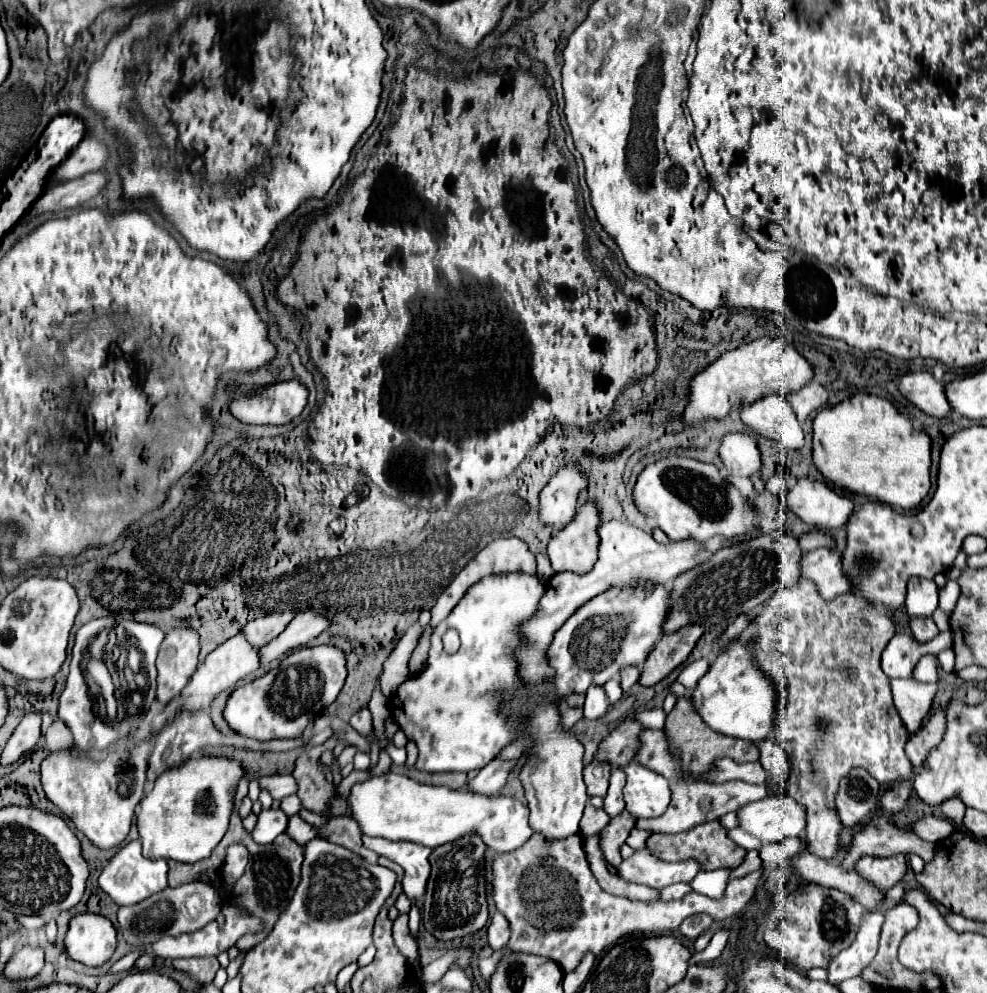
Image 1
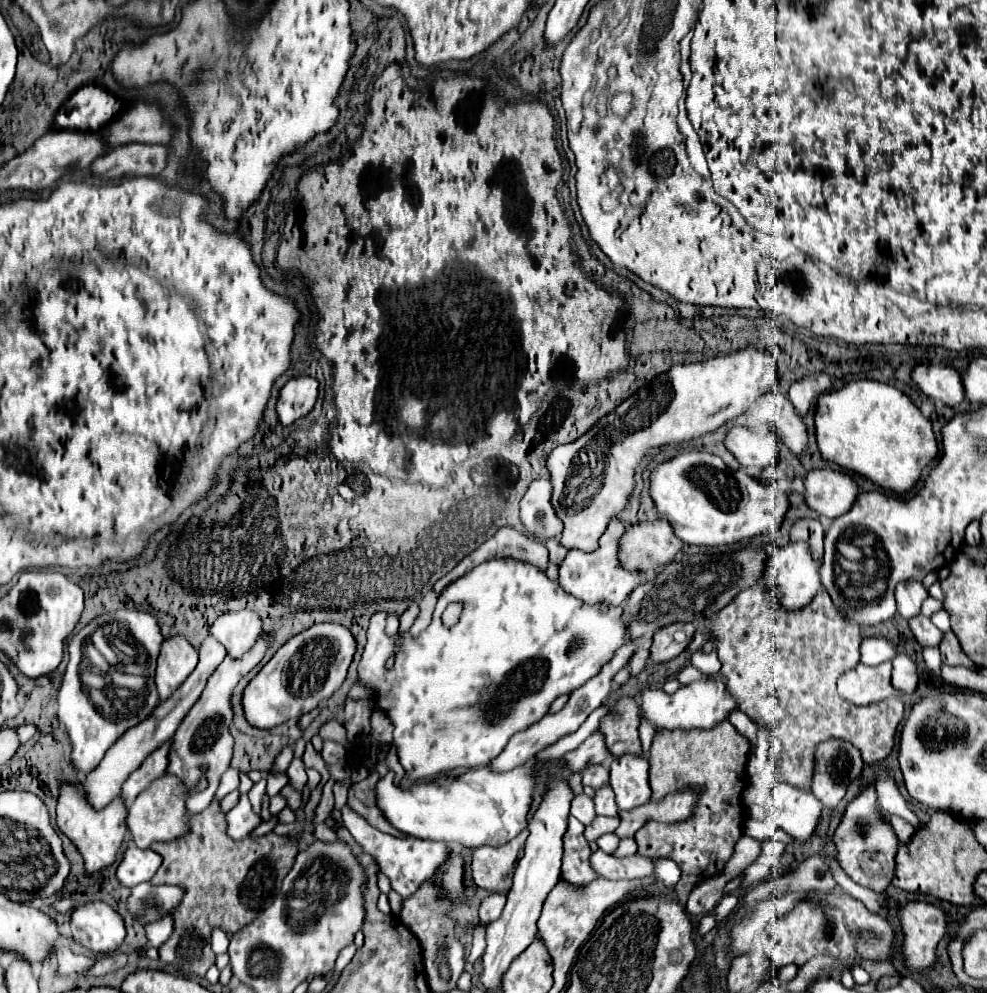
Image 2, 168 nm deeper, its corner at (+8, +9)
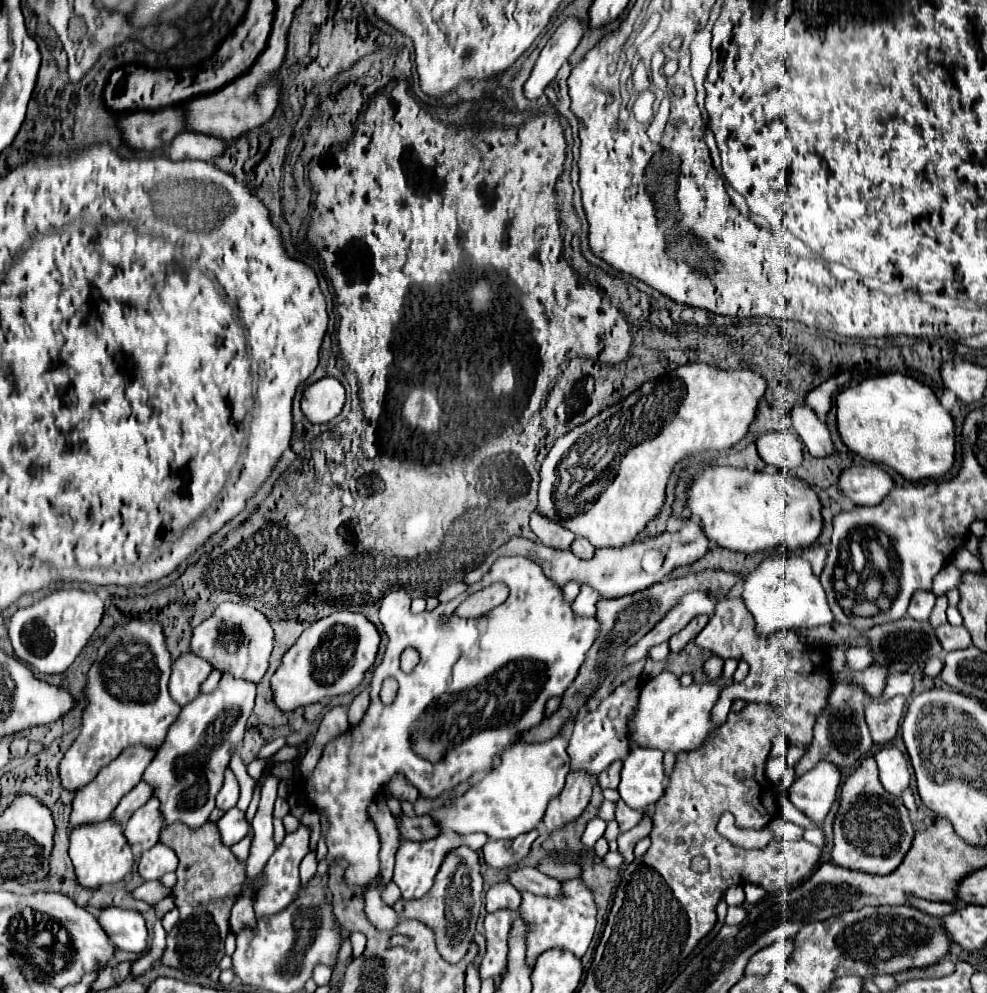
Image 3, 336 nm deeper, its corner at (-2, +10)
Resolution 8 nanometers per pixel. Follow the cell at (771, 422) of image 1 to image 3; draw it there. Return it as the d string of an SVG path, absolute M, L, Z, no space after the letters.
M801 404L791 410L791 420L793 420L793 430L799 434L803 444L807 446L811 456L829 456L833 450L829 430L823 420L817 418L817 414Z

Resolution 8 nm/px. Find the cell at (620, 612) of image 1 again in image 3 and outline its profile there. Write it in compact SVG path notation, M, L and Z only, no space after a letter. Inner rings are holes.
M523 556L499 558L483 576L483 580L471 584L465 592L455 600L437 606L433 612L421 614L411 614L411 598L403 590L391 592L383 598L379 620L383 624L383 632L387 634L387 646L381 662L373 668L369 710L357 726L349 728L345 734L325 746L325 752L313 774L303 782L303 796L307 802L317 806L317 810L325 812L329 818L327 862L331 862L335 856L343 856L347 862L363 862L357 868L345 870L345 880L349 884L367 884L379 874L379 836L373 822L367 818L367 806L395 772L403 772L405 778L409 778L409 782L421 792L421 796L435 798L441 792L453 790L473 772L491 770L501 752L519 742L521 732L527 732L543 722L547 700L565 694L569 684L577 678L589 648L599 636L599 620L575 614L571 602L565 602L559 584L551 582L537 562ZM493 582L505 582L509 586L509 598L501 606L489 610L485 616L469 620L457 618L453 614L455 608L463 602L465 592L472 594ZM405 648L415 648L421 656L411 674L405 674L399 668L399 658ZM387 676L395 678L399 684L397 696L389 706L381 704L379 700L379 690ZM417 740L425 740L429 746L435 746L431 752L433 756L417 752Z

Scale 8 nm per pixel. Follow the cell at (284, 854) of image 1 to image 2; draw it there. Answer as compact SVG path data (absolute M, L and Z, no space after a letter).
M215 799L199 815L191 815L189 831L181 839L153 843L151 849L163 857L151 881L155 885L173 883L185 891L181 905L177 905L177 911L171 915L175 931L179 931L179 943L163 943L159 947L159 959L179 971L199 977L213 965L211 931L239 931L249 925L273 901L297 855L297 843L275 833L259 839L229 839L225 833L225 813Z

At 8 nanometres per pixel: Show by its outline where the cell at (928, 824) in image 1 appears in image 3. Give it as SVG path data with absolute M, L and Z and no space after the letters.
M883 746L877 754L875 754L877 766L879 766L879 778L883 788L901 798L901 794L909 788L911 782L911 774L907 768L907 760L905 756L895 748L895 746Z

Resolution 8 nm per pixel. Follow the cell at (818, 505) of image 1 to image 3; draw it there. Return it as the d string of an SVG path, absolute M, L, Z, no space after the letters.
M877 464L845 468L837 484L841 494L855 506L875 506L893 488L891 476Z

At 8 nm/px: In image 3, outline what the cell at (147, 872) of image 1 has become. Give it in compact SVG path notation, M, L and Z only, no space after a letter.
M161 842L155 844L151 850L143 852L139 860L139 874L145 880L159 880L167 872L175 872L177 856L171 848L163 846Z

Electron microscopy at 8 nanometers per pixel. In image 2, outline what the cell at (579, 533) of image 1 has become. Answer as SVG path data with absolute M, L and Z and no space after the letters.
M747 347L729 357L713 357L701 363L685 363L675 365L669 371L655 377L649 385L635 391L621 405L617 405L609 415L601 417L585 435L579 439L555 447L547 457L549 481L553 485L551 503L557 517L563 521L563 537L561 543L567 549L583 549L593 551L599 547L599 537L605 533L613 515L617 517L629 503L629 497L635 489L635 469L643 461L643 457L667 443L691 441L703 435L713 433L727 421L745 413L751 403L755 403L763 393L775 389L775 359L769 351L759 351L755 347Z

